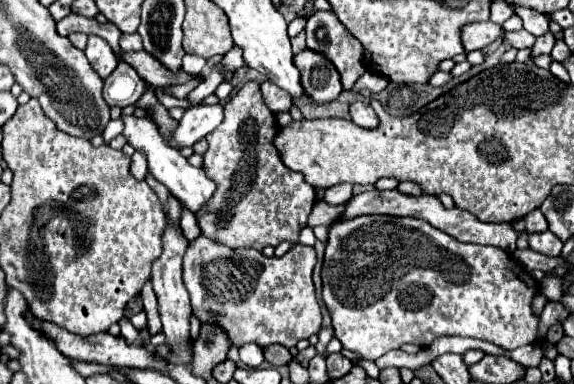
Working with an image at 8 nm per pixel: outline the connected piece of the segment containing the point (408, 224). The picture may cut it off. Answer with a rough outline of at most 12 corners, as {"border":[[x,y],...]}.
{"border":[[415,217],[329,227],[335,337],[539,343],[539,283]]}

